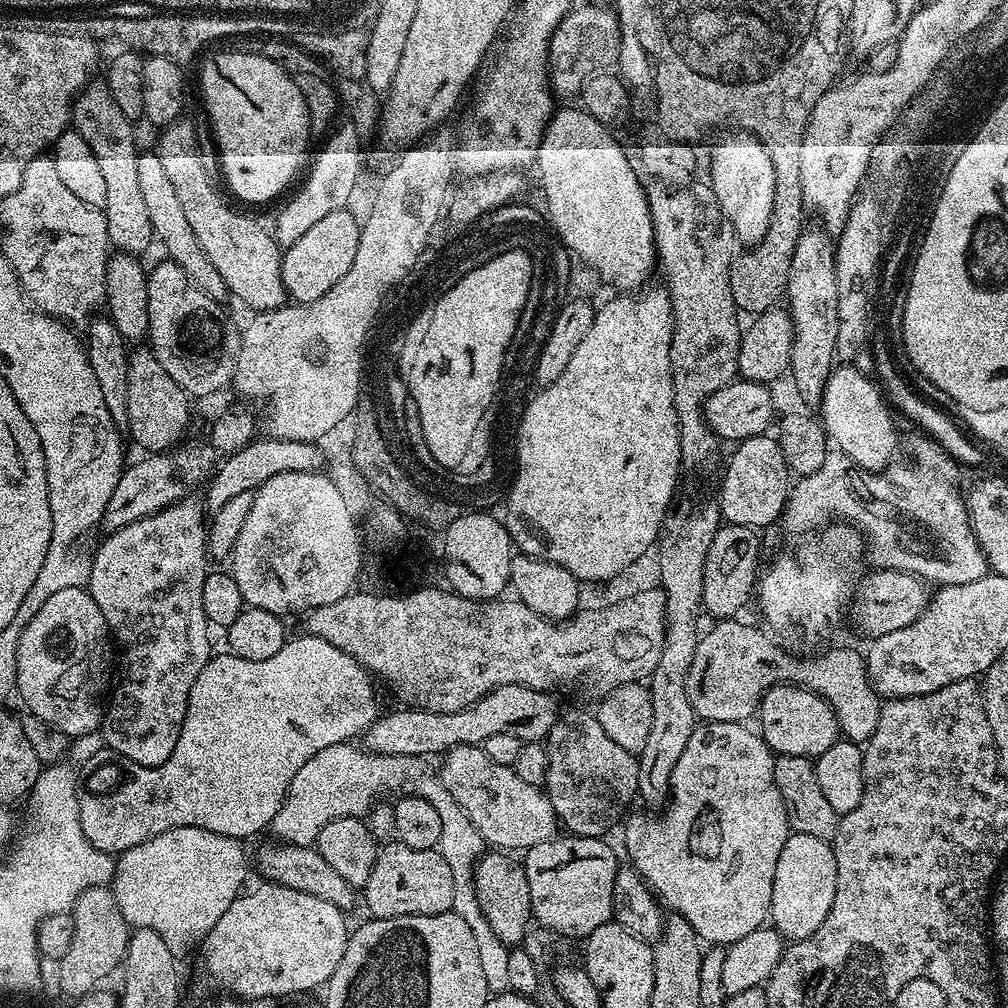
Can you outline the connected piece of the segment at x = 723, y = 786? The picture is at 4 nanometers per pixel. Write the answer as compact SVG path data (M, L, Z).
M700 722L694 734L690 734L690 742L686 742L686 750L682 750L682 758L678 758L678 766L672 771L672 790L670 799L663 809L661 820L651 820L648 816L627 817L624 828L624 848L628 851L631 867L639 872L640 877L656 894L656 899L665 909L675 915L686 918L701 941L712 946L727 946L746 938L746 934L754 934L754 930L765 927L772 911L772 891L774 890L774 866L778 866L778 854L782 854L782 846L786 846L790 829L786 806L782 802L782 794L778 794L778 786L774 782L774 762L776 756L759 731L748 729L747 723L741 722Z

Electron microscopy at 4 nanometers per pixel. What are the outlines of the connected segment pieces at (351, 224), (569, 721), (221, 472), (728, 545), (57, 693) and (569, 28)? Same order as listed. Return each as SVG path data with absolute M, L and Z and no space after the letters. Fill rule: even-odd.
M339 208L334 214L326 214L315 226L310 226L298 242L287 245L280 257L282 282L285 293L297 304L309 304L326 294L350 270L354 254L358 254L358 238L361 221L352 210Z
M591 711L568 712L565 716L563 713L548 732L546 747L548 769L543 787L563 831L574 836L607 837L607 832L625 819L632 799L637 799L639 759L622 750L622 746L602 730Z
M271 438L253 439L252 443L242 450L225 455L219 461L218 467L213 471L207 481L209 509L215 510L226 506L230 498L247 492L255 493L274 474L286 474L287 472L315 472L324 464L324 456L319 452L317 445L312 442L294 442L293 440L273 440Z
M727 522L721 523L719 530L714 534L714 542L710 542L710 550L706 556L704 577L702 578L702 608L709 612L713 621L730 620L741 615L740 611L748 604L748 599L753 599L758 588L758 577L762 571L760 564L760 540L757 529L738 526Z
M71 588L70 590L58 590L58 594L50 594L50 598L46 598L46 602L42 602L42 608L38 610L38 614L34 614L34 618L30 618L30 622L20 632L18 638L18 668L16 670L16 692L18 696L24 699L24 708L33 712L38 718L46 721L51 728L56 728L69 738L77 736L85 736L91 732L97 731L102 724L102 703L100 704L100 695L105 695L106 684L104 688L104 639L109 639L110 633L108 625L102 618L102 610L98 610L98 602L94 602L94 598L84 588Z
M584 4L573 7L572 11L564 17L552 35L548 47L548 82L557 97L579 97L584 91L584 84L597 72L611 69L618 58L620 49L620 19L616 17L611 7L599 8L596 4Z

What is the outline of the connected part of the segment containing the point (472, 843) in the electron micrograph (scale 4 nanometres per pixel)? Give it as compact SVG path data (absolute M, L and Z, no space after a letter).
M353 743L326 746L326 750L318 750L298 774L294 774L294 782L290 782L288 796L278 814L272 819L270 832L276 835L277 841L298 846L315 845L318 834L326 822L334 822L334 818L343 816L367 817L367 812L376 804L379 796L387 792L399 793L403 790L410 796L421 796L438 810L438 818L442 818L442 838L440 844L446 846L446 855L450 862L450 872L454 874L456 893L452 903L452 911L457 912L474 930L474 942L478 942L478 959L482 965L482 974L486 974L486 986L489 993L499 994L509 991L508 953L509 945L499 940L498 934L490 928L486 915L482 912L475 894L473 872L480 857L486 852L482 834L478 834L478 826L470 822L466 810L454 802L450 790L440 781L439 775L431 768L429 757L410 756L394 757L390 754L370 752Z

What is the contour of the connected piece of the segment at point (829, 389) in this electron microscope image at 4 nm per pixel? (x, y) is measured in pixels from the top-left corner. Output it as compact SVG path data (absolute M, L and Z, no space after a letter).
M852 366L833 367L826 382L824 399L818 405L819 419L831 443L847 454L857 468L866 472L884 472L900 444L896 424L892 421L893 409L875 379L867 380L858 369L848 367Z

